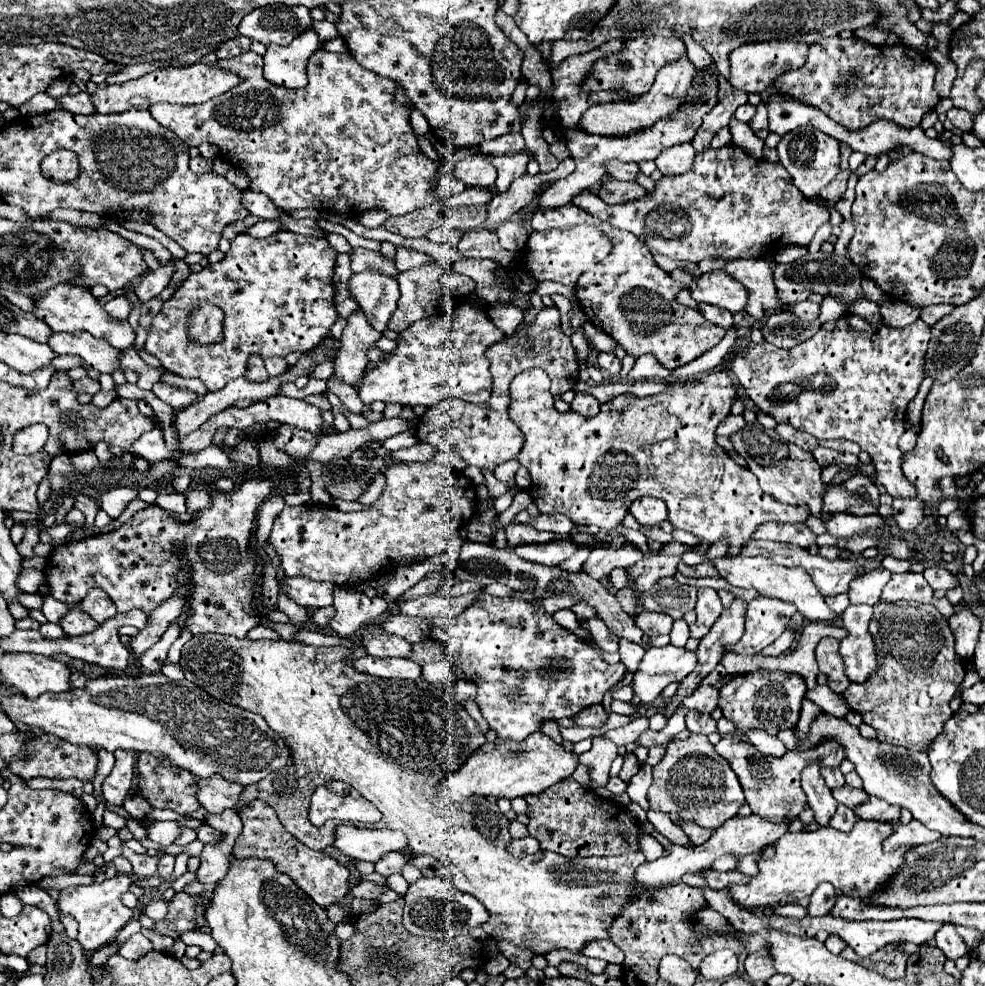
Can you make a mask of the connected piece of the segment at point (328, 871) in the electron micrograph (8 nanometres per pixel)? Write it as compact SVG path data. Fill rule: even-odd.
M254 800L240 816L244 822L244 830L234 844L236 860L244 860L244 858L270 860L278 872L290 876L294 884L300 890L304 890L304 894L308 894L322 908L344 902L350 890L350 870L346 866L340 866L338 862L334 862L332 858L324 856L318 850L310 850L300 840L296 840L292 834L288 834L282 828L280 820L276 818L276 812L272 812L268 804L262 804L262 800Z

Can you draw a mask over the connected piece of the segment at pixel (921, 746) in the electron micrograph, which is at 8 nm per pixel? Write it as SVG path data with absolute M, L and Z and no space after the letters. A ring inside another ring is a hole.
M906 600L878 602L874 604L870 634L874 638L878 668L866 682L852 682L842 696L854 712L862 714L866 724L876 728L880 742L904 746L908 750L928 750L928 744L942 732L944 722L952 716L948 702L956 696L956 690L960 688L966 674L966 664L954 648L956 638L948 626L948 618L944 618L932 604Z

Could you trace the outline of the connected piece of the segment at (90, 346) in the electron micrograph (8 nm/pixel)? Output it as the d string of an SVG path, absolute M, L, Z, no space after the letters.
M52 332L48 346L56 354L74 354L84 358L86 364L98 372L112 374L122 368L118 364L120 350L112 348L106 340L96 340L96 336L90 336L88 332Z

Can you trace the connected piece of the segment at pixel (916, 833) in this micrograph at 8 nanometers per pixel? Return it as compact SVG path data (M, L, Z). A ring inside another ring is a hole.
M912 820L910 824L898 826L888 838L884 838L884 850L892 852L900 846L918 846L918 844L928 844L940 838L940 832L934 832L926 828L920 820Z

